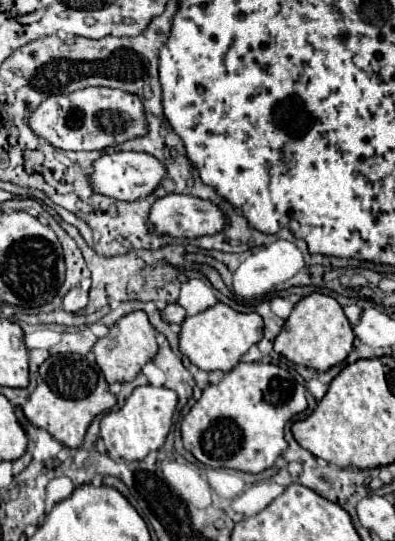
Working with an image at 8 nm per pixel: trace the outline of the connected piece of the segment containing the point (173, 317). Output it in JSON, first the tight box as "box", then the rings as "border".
{"box":[163,304,185,324],"border":[[[167,304],[167,308],[163,310],[163,320],[169,324],[181,324],[185,320],[185,310],[179,304]]]}

